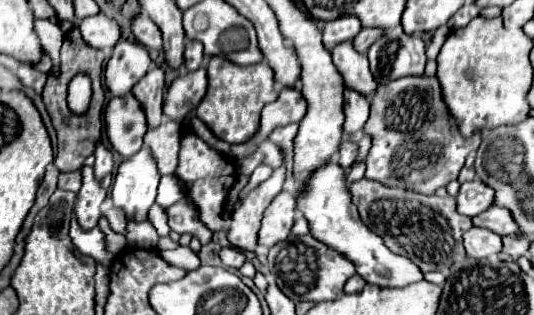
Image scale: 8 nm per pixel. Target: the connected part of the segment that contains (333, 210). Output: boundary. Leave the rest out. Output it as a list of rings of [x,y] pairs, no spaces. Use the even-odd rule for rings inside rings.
[[[335,161],[325,163],[309,175],[301,195],[297,195],[297,209],[309,221],[311,235],[315,239],[321,239],[325,245],[333,247],[335,251],[341,251],[355,265],[357,273],[367,283],[393,289],[393,287],[407,287],[423,279],[421,269],[411,259],[403,255],[395,255],[389,247],[385,247],[385,243],[373,231],[369,231],[369,227],[365,227],[365,223],[361,223],[357,215],[357,207],[353,207],[351,193],[345,181],[345,169],[339,163]]]

